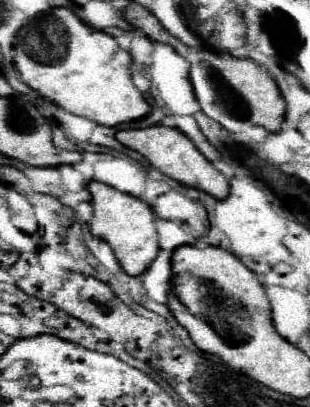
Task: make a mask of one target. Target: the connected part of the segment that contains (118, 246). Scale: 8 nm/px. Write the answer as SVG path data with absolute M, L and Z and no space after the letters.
M90 182L88 190L92 194L92 206L94 206L94 218L88 224L90 232L112 246L116 260L120 262L126 274L130 276L142 274L158 254L158 234L154 226L156 216L152 208L140 198L118 192L116 188L104 182Z

